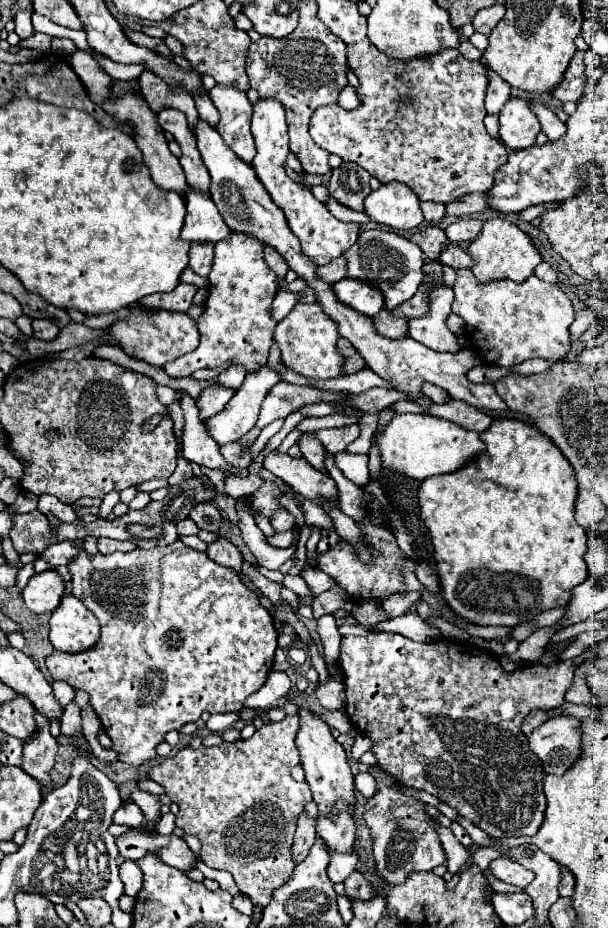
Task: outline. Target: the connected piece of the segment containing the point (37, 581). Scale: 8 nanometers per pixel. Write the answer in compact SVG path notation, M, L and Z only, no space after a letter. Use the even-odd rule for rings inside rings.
M42 571L32 575L26 589L22 591L22 599L32 613L52 613L62 599L64 581L56 571Z

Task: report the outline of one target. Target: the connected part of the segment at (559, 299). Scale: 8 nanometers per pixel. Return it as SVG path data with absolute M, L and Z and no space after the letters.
M456 269L454 295L452 311L464 319L474 353L488 365L510 367L532 357L558 361L570 349L568 329L576 313L558 283L546 283L536 275L528 277L524 283L512 279L478 283L472 269Z

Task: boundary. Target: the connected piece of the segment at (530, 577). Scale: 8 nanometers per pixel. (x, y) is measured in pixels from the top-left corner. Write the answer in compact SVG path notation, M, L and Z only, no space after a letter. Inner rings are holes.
M496 419L480 435L484 451L464 467L422 481L418 499L420 513L430 531L434 559L448 605L476 625L516 627L538 613L562 607L572 589L590 575L586 553L588 535L574 519L578 483L570 461L536 427L518 419Z

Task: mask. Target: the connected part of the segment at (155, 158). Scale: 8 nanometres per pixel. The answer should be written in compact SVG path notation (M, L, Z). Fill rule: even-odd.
M126 93L126 97L122 97L122 101L106 101L106 109L110 109L110 113L114 113L114 119L116 121L130 121L132 125L136 125L136 145L140 147L142 155L144 155L144 161L152 173L152 181L164 189L164 191L176 191L178 195L186 195L186 189L188 189L188 181L186 181L186 175L184 175L184 169L180 165L180 159L174 157L168 149L168 141L164 137L164 131L162 127L158 125L158 119L156 119L156 113L152 113L146 105L146 101L142 97L134 97L134 93Z

